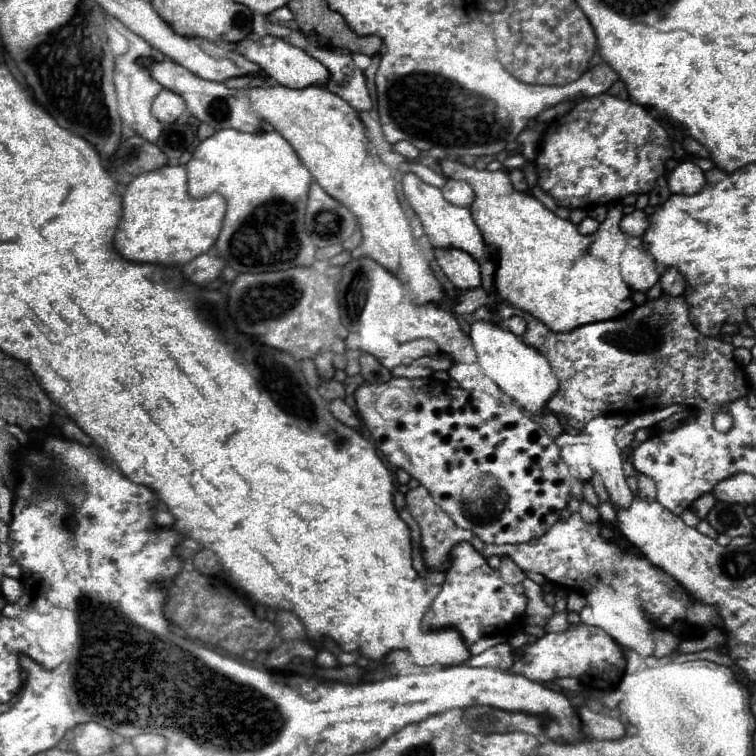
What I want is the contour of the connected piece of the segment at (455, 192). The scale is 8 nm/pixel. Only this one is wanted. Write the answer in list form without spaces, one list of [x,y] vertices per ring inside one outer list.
[[[448,179],[446,185],[442,187],[442,195],[446,201],[460,207],[470,207],[474,199],[474,191],[466,181],[452,181],[452,179]]]

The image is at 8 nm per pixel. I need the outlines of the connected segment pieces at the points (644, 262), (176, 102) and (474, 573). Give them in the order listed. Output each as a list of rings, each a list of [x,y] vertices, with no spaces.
[[[626,247],[620,255],[622,279],[636,291],[648,291],[660,279],[654,257],[640,247]]]
[[[160,91],[160,95],[152,103],[152,115],[162,123],[174,123],[186,111],[184,99],[180,95],[172,95],[172,91]]]
[[[458,543],[452,549],[450,559],[452,565],[446,569],[446,581],[442,585],[442,591],[424,615],[424,627],[434,631],[452,627],[462,635],[466,645],[472,645],[484,635],[492,635],[514,625],[514,621],[524,615],[526,595],[520,595],[514,591],[512,585],[506,585],[500,579],[498,571],[490,569],[486,559],[470,543]]]

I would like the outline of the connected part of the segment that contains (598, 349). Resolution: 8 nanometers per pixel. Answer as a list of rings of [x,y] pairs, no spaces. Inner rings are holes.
[[[662,293],[658,299],[648,299],[644,301],[642,305],[634,305],[628,313],[616,317],[616,319],[608,319],[608,321],[596,321],[596,323],[588,323],[588,325],[580,325],[568,333],[554,333],[550,331],[542,321],[538,321],[536,317],[532,317],[530,313],[524,311],[524,319],[528,321],[528,329],[526,333],[522,335],[524,343],[532,343],[532,347],[536,347],[542,355],[546,355],[546,359],[550,361],[550,367],[554,371],[554,375],[558,377],[558,391],[548,399],[546,403],[546,409],[552,411],[554,415],[562,415],[566,417],[568,425],[576,427],[576,429],[582,429],[592,417],[598,417],[598,415],[606,415],[606,413],[624,413],[624,407],[628,403],[628,399],[650,399],[654,405],[652,407],[668,407],[672,403],[682,403],[686,407],[692,407],[692,409],[704,409],[712,403],[728,403],[728,399],[740,399],[744,395],[748,395],[748,385],[746,383],[746,377],[742,367],[738,365],[736,359],[734,359],[734,345],[728,341],[728,339],[716,339],[716,337],[706,337],[702,335],[688,319],[688,303],[686,299],[680,295],[680,297],[672,297],[672,295],[666,295]]]

